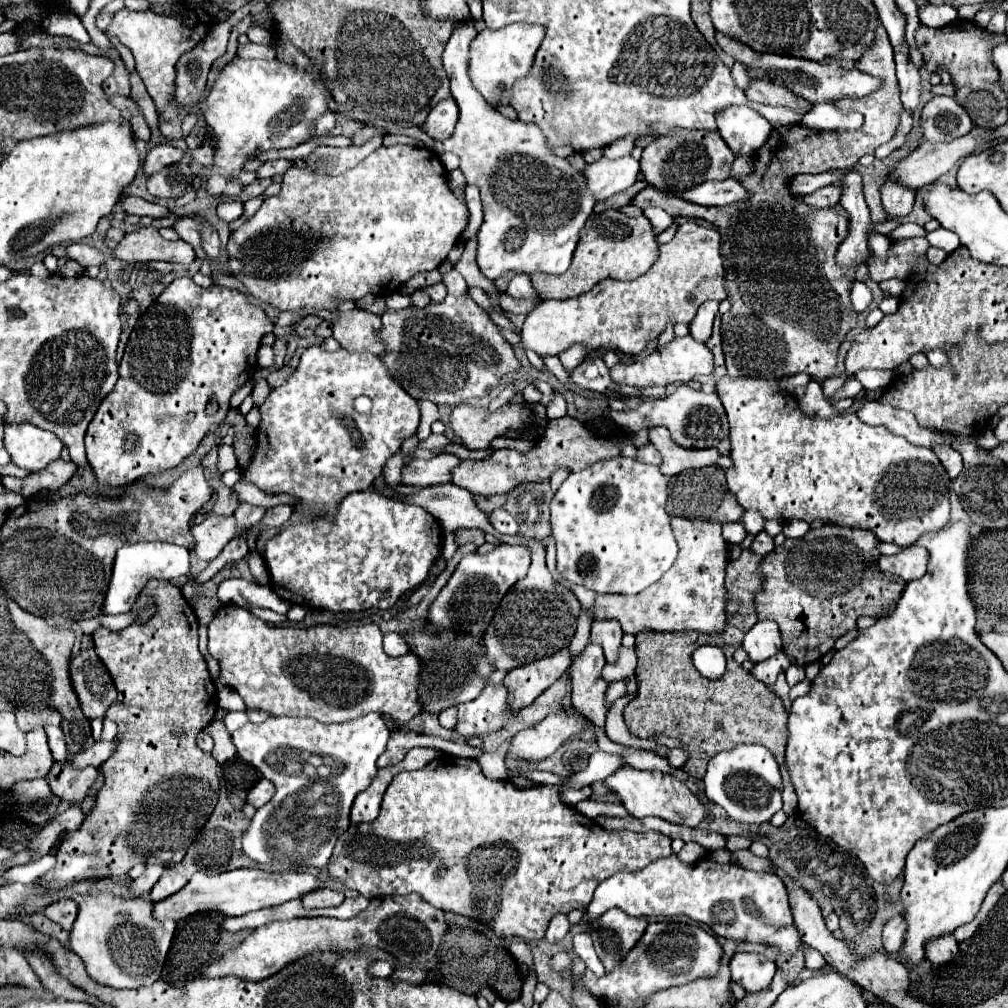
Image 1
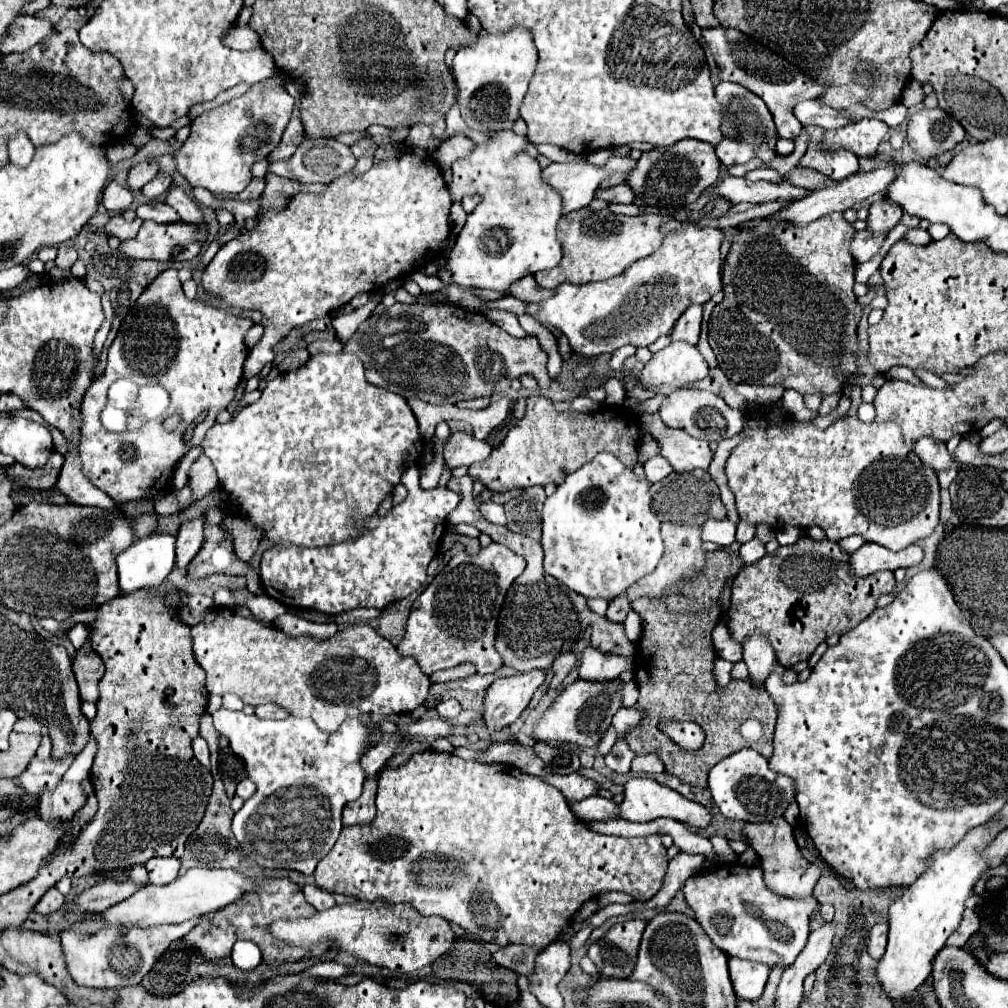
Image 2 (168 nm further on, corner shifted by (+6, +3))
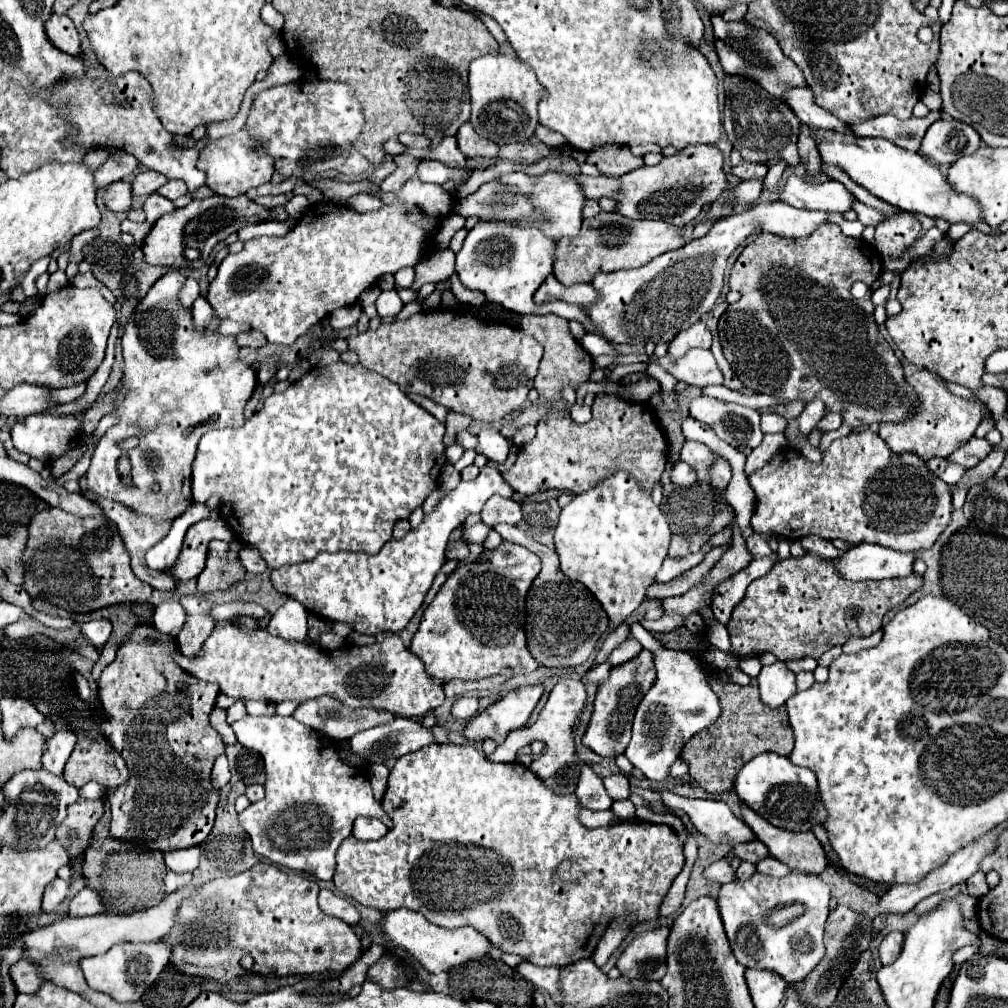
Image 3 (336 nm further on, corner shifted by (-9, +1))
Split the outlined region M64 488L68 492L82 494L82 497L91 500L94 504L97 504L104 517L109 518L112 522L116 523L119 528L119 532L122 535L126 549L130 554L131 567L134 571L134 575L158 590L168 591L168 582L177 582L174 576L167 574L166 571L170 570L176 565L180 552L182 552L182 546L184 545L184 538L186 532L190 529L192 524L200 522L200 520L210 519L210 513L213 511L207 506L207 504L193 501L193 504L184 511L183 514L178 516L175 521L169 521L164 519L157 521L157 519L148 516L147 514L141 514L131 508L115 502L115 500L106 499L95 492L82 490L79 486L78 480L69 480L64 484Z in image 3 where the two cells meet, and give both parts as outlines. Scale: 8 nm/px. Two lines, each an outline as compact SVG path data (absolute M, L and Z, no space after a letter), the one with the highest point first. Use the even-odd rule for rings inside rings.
M69 480L64 484L64 488L68 490L68 492L82 494L82 497L91 500L94 504L97 504L100 509L102 509L102 513L104 517L109 518L112 522L116 523L116 526L119 528L119 532L122 535L122 539L124 544L126 545L126 549L130 554L131 558L131 567L132 571L134 571L134 575L152 586L152 588L156 588L158 590L167 590L168 591L168 582L177 582L174 576L170 574L157 572L151 570L151 568L147 568L145 566L145 555L147 549L151 546L155 546L168 534L168 531L172 527L173 521L169 521L168 519L164 519L161 521L157 521L157 519L152 518L152 516L148 516L147 514L141 514L140 512L136 512L131 508L124 506L124 504L120 504L115 502L115 500L106 499L95 492L87 490L82 490L79 486L78 480Z
M193 501L193 504L173 521L168 534L158 544L147 549L145 566L161 573L173 568L182 552L187 530L200 520L210 519L212 511L204 502Z

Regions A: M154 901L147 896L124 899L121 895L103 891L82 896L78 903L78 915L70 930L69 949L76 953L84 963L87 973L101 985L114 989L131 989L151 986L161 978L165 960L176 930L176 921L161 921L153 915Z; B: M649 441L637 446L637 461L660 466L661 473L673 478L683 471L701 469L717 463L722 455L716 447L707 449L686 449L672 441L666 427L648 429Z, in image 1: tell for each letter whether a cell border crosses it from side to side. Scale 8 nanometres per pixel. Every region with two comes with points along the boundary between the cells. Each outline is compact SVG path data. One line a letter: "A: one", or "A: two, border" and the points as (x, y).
A: one
B: two, border (650, 439), (661, 457), (660, 466)

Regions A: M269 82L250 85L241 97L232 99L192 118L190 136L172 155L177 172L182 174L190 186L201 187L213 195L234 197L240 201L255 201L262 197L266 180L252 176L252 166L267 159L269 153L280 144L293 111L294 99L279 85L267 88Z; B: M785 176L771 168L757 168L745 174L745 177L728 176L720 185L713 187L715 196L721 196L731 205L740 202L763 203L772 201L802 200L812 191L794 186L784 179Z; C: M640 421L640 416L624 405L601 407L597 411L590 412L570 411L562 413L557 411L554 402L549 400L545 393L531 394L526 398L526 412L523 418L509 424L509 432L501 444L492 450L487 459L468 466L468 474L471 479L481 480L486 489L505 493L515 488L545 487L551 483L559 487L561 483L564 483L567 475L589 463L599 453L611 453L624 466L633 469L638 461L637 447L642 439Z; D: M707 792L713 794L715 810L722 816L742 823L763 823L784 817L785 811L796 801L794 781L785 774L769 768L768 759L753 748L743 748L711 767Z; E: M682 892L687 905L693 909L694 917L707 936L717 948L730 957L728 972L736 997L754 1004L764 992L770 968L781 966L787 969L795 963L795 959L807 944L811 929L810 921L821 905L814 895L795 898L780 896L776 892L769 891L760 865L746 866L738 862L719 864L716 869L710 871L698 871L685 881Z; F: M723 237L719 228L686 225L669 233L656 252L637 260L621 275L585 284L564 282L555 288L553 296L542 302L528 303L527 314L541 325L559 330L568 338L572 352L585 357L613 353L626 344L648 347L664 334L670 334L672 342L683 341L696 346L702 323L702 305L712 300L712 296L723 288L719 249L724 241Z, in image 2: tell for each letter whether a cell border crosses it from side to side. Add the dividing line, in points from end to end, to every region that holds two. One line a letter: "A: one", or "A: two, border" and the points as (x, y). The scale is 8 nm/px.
A: two, border (254, 177), (245, 187), (234, 197)
B: two, border (744, 178), (774, 182), (779, 182), (783, 179)
C: one
D: one
E: two, border (730, 957), (735, 956), (759, 961), (764, 963), (769, 969)
F: two, border (701, 305), (698, 303), (692, 304), (672, 325), (670, 333)

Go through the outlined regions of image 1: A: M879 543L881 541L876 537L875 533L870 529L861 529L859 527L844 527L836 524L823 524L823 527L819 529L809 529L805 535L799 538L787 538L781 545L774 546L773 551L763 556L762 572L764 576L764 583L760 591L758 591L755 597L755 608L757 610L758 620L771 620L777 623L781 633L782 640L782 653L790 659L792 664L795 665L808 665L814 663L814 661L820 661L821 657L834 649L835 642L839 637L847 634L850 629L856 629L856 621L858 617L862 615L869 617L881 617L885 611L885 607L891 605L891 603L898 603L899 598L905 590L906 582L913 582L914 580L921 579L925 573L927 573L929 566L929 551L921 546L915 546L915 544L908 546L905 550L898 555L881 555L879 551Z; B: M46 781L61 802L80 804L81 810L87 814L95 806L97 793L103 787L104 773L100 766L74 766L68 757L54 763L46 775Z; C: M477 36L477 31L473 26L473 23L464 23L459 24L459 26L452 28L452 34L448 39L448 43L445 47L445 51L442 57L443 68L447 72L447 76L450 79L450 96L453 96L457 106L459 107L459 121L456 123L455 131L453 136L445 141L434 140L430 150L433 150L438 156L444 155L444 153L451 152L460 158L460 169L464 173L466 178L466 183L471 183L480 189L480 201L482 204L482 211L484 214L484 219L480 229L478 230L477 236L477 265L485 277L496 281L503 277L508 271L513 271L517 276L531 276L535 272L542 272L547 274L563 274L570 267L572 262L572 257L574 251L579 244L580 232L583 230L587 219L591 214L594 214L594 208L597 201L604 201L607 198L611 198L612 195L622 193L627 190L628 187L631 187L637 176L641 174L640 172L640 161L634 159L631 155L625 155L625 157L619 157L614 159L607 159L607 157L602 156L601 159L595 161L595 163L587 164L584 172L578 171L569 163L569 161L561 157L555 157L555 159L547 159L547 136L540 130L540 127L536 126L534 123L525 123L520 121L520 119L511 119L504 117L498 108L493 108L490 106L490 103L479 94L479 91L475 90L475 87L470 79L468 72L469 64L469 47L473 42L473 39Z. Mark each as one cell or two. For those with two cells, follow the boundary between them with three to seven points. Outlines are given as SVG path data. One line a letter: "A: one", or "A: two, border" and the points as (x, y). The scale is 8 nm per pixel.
A: two, border (881, 555), (877, 559), (876, 565), (882, 571), (893, 572), (906, 581)
B: two, border (98, 768), (96, 777), (81, 803)
C: two, border (583, 172), (582, 175), (587, 181), (588, 188), (598, 199)

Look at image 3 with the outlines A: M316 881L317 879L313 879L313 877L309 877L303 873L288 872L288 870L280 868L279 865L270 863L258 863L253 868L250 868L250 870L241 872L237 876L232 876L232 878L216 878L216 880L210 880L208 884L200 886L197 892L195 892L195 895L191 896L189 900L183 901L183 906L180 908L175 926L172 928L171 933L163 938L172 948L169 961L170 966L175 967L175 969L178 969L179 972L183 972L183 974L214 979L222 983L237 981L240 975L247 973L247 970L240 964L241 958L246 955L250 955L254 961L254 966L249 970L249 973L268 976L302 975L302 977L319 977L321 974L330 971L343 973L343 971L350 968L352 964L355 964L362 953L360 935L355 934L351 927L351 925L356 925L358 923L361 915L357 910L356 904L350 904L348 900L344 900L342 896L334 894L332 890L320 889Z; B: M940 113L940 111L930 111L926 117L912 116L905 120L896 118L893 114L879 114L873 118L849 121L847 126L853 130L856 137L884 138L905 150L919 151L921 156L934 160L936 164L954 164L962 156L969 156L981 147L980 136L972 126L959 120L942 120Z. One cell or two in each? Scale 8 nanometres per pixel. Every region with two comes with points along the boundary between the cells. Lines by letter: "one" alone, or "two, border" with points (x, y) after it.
A: two, border (320, 889), (317, 896), (319, 906), (327, 913), (350, 925)
B: two, border (940, 119), (934, 121), (927, 128), (918, 148), (919, 150)

